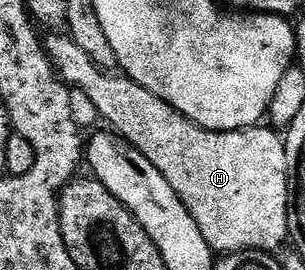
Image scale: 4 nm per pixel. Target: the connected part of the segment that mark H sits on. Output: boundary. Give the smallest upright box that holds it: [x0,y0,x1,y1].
[45,35,289,254]

